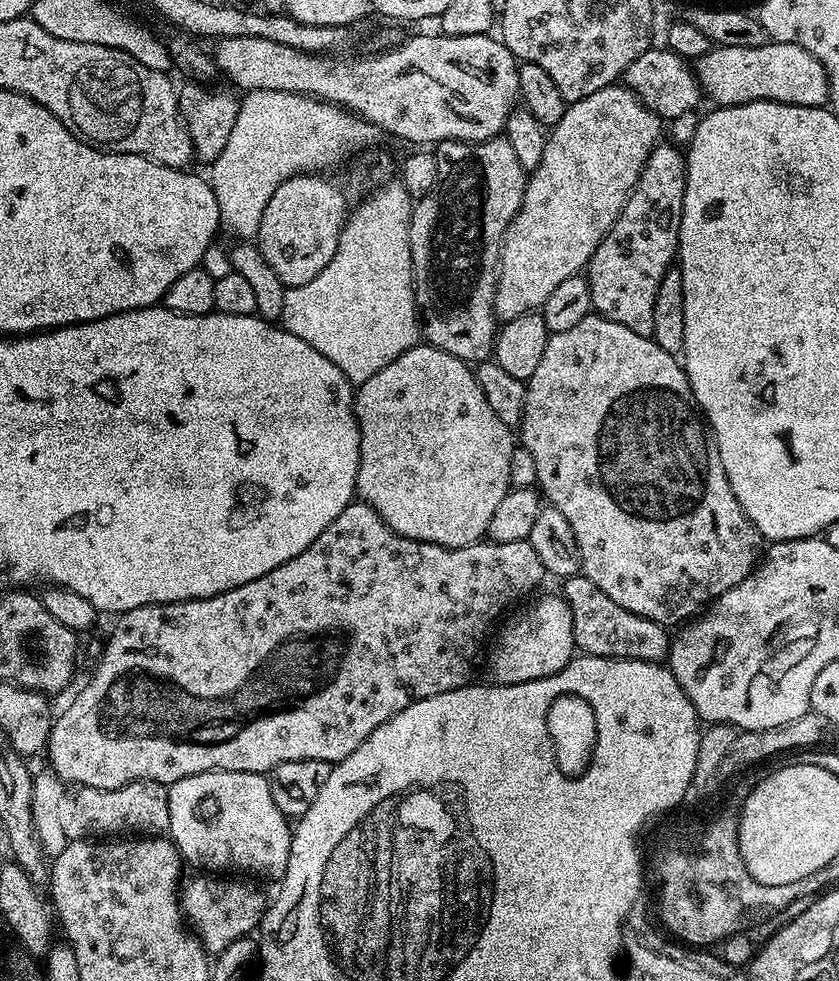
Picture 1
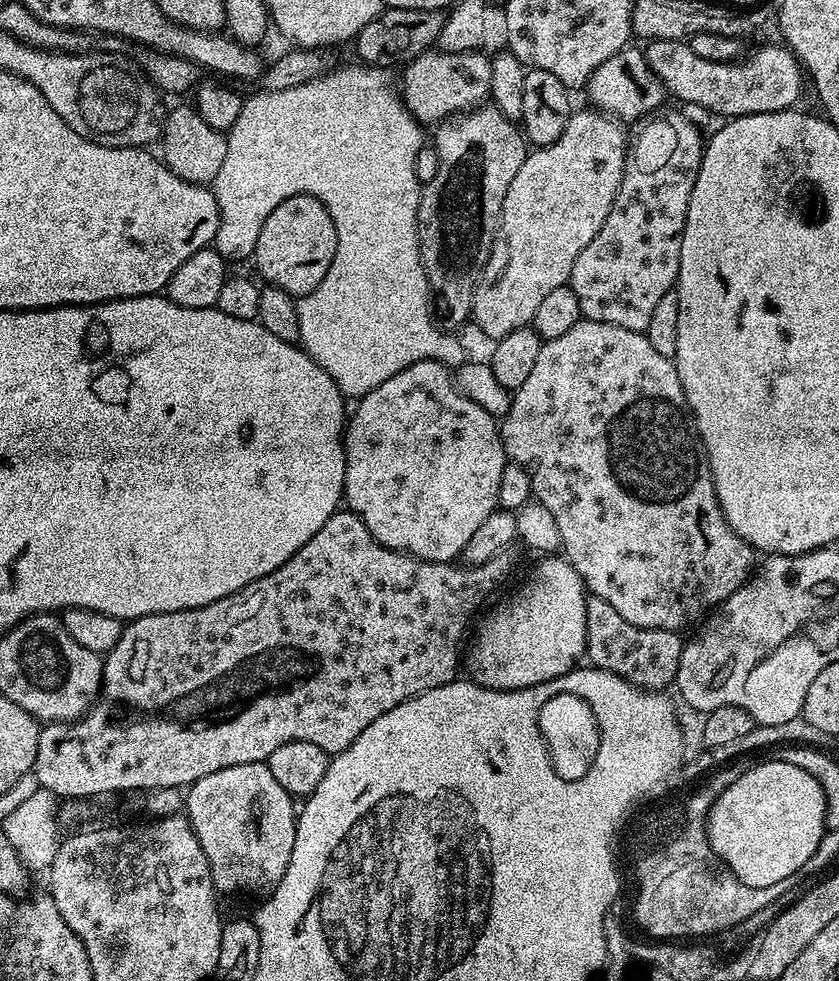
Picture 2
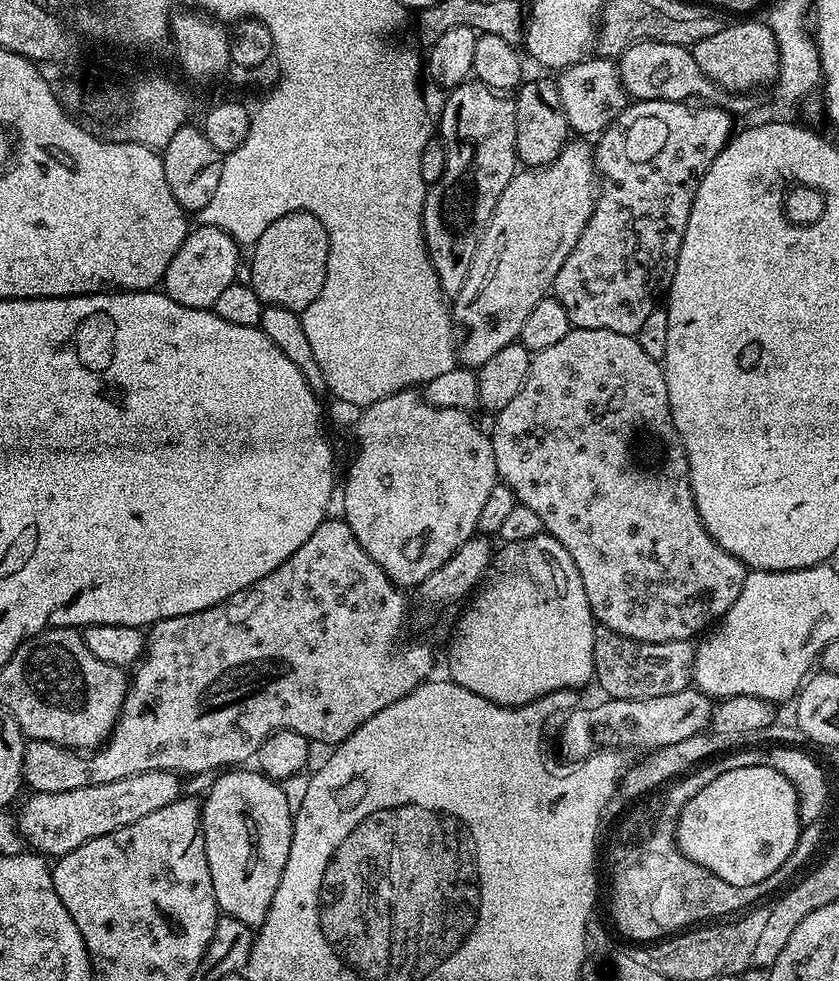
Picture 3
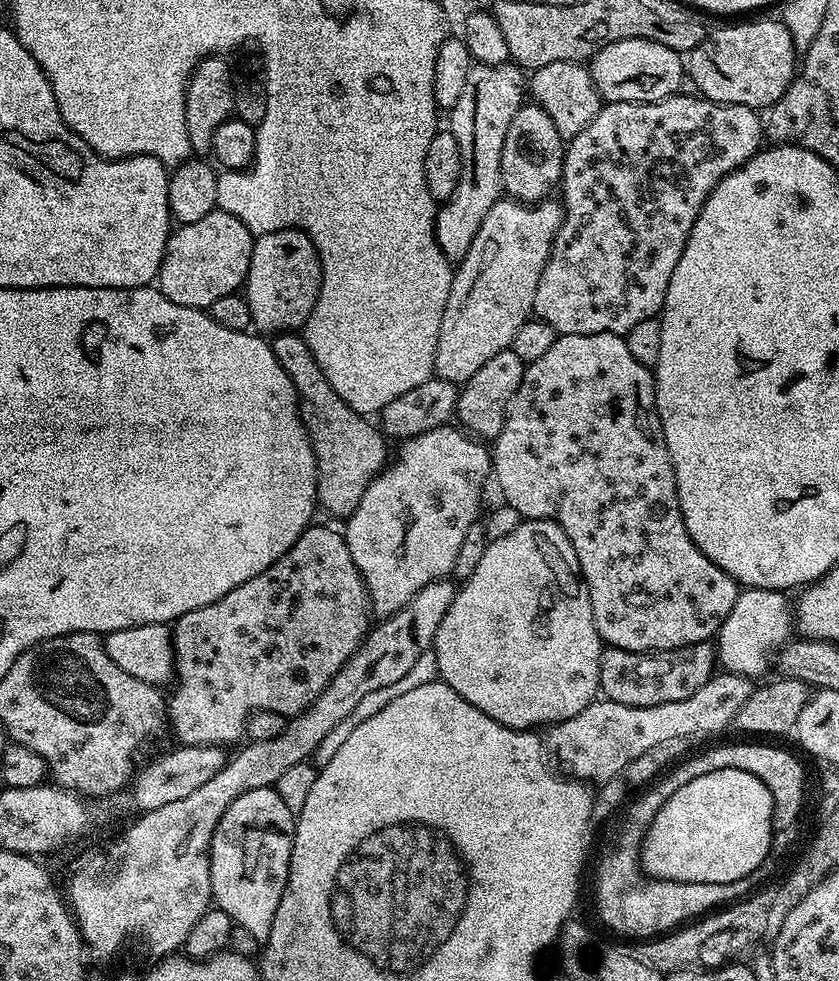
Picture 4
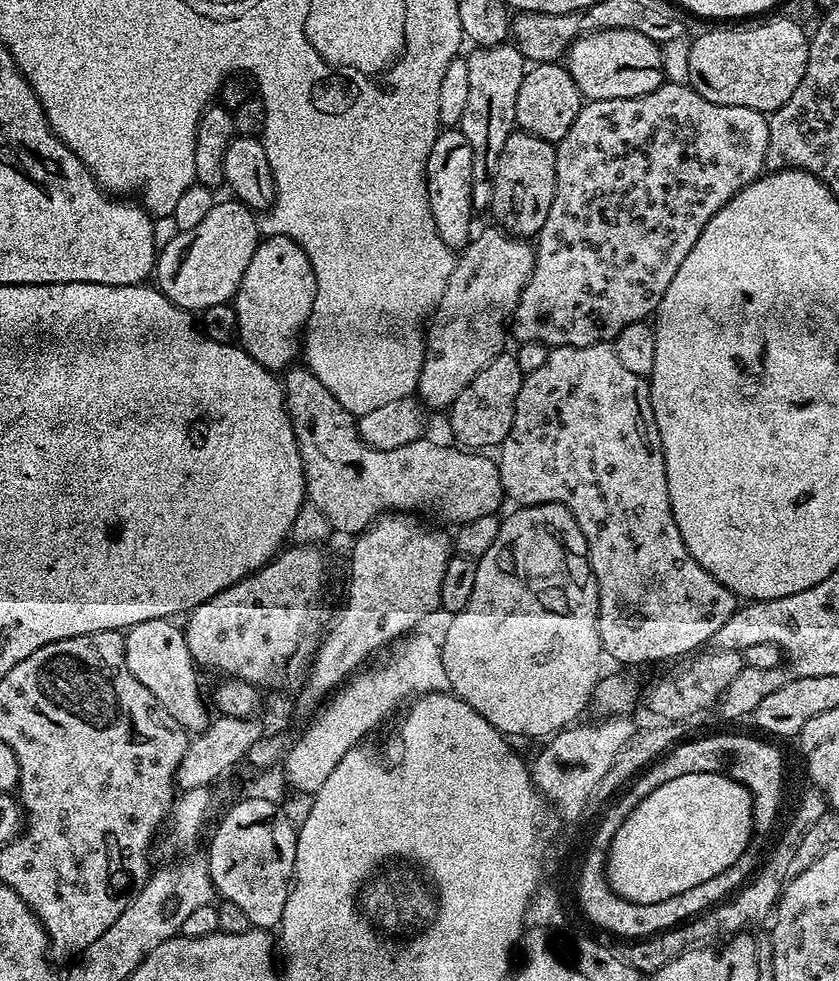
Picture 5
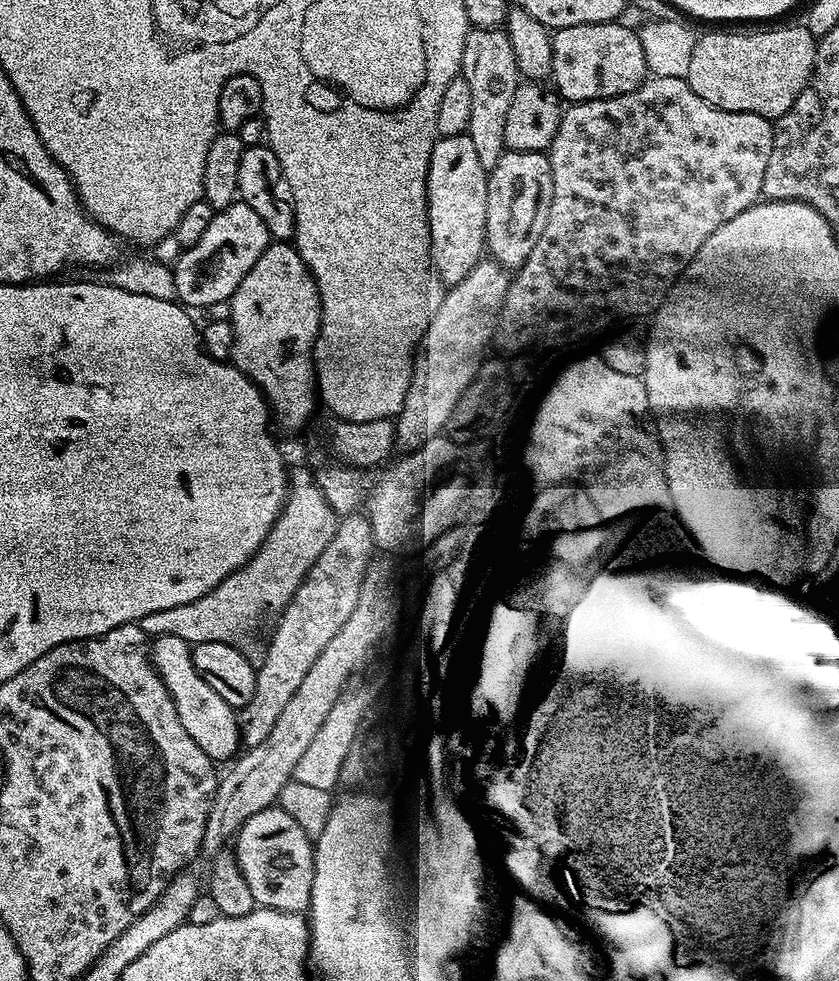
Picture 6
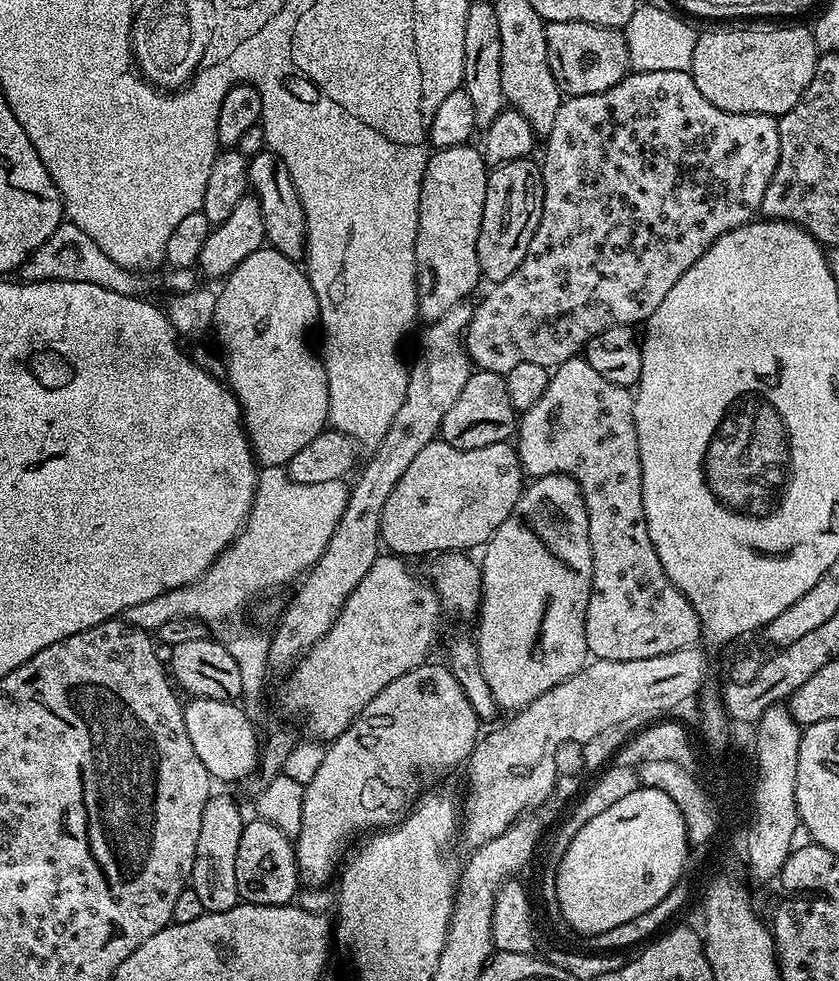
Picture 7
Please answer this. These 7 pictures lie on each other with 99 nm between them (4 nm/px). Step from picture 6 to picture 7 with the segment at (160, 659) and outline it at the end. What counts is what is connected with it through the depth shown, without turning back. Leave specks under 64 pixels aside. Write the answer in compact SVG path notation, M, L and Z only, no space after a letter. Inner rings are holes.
M192 698L184 704L186 734L194 742L202 766L217 781L244 780L257 771L262 751L261 737L256 737L257 725L245 714L239 703L226 700L201 700Z

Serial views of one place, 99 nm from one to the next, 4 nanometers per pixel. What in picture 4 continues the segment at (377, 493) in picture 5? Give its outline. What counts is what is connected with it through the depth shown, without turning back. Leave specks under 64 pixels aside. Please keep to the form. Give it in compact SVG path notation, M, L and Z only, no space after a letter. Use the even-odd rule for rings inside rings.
M295 331L273 335L270 340L274 350L274 358L278 358L278 366L290 374L290 382L294 382L296 397L300 399L300 420L308 429L308 437L316 459L316 499L321 509L325 508L332 516L346 518L356 509L368 481L383 472L390 460L389 441L382 435L381 429L371 424L367 415L356 412L338 394L334 394L334 386L326 382L326 374L322 374L322 366L318 366L318 358L310 354L310 346L304 341L303 335Z

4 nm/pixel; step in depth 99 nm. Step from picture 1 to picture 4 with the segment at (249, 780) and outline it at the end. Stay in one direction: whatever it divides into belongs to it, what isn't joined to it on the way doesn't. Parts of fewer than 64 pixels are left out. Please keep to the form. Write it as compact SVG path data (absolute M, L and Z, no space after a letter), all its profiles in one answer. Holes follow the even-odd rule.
M271 787L250 790L234 798L226 814L222 814L212 835L212 849L208 851L208 861L215 907L230 914L233 925L245 929L260 942L270 938L270 926L274 926L274 914L278 914L278 902L282 902L282 894L286 890L292 857L292 835L295 833L294 815L286 808L275 787Z

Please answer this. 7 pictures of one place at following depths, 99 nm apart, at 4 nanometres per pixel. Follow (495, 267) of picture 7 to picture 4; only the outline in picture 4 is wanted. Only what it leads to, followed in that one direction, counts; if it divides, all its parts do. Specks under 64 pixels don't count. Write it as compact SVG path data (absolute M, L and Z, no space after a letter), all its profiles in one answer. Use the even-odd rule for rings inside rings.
M534 102L521 104L518 114L514 114L510 122L510 130L506 130L506 142L502 146L500 183L503 191L525 204L535 204L551 197L552 187L561 183L565 147L565 137L558 134L558 126L550 122L546 110Z

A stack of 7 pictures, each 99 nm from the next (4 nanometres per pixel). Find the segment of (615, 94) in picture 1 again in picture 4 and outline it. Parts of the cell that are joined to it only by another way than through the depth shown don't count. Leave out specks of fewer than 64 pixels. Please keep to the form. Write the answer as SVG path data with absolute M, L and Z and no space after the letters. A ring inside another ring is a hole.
M501 198L490 206L490 214L482 222L466 258L459 261L452 277L450 294L446 298L446 310L442 314L442 326L438 330L435 375L450 383L463 386L494 354L509 351L514 334L533 315L534 290L538 290L538 278L552 253L552 243L564 220L564 210L555 199L545 198L535 204L525 204L515 198Z

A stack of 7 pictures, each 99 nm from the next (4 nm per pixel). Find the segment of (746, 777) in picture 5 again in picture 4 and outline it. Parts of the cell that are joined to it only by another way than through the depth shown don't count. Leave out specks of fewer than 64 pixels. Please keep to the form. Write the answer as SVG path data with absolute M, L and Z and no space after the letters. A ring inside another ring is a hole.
M748 742L746 744L728 744L724 748L714 746L706 748L706 756L698 752L691 755L692 764L684 768L684 774L704 774L704 770L712 768L716 762L721 762L724 767L738 767L753 773L765 782L771 791L775 809L772 811L773 853L784 854L798 838L798 818L804 802L804 768L801 762L788 750L772 746L770 742ZM760 743L764 744L760 744Z

